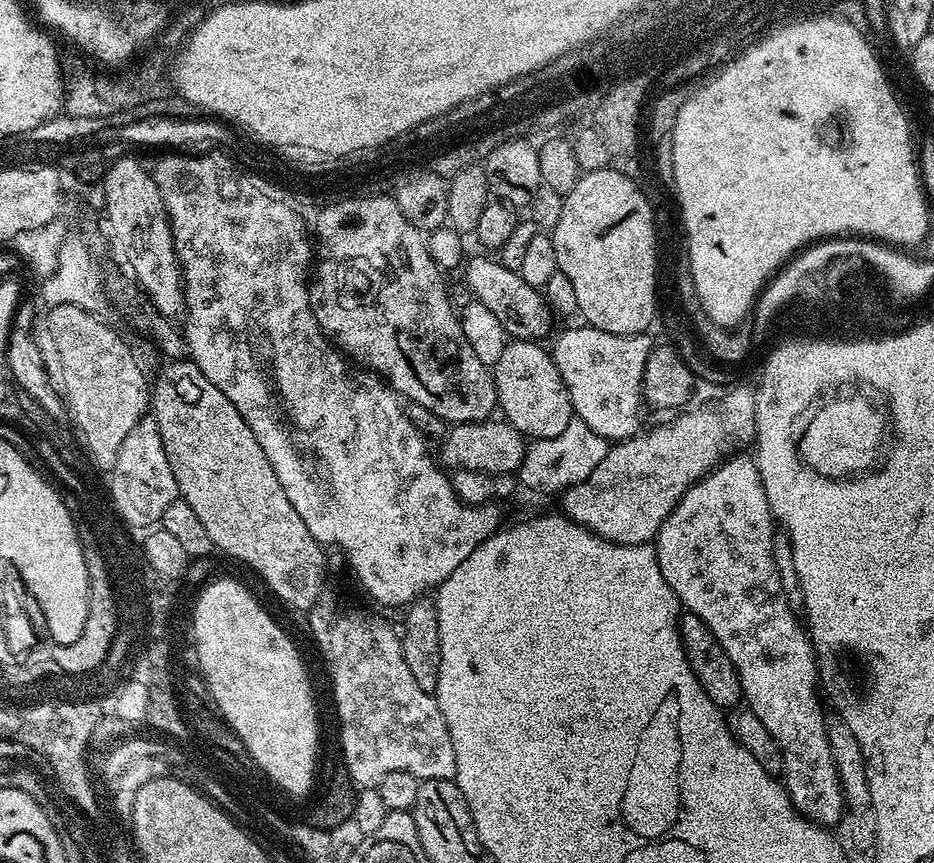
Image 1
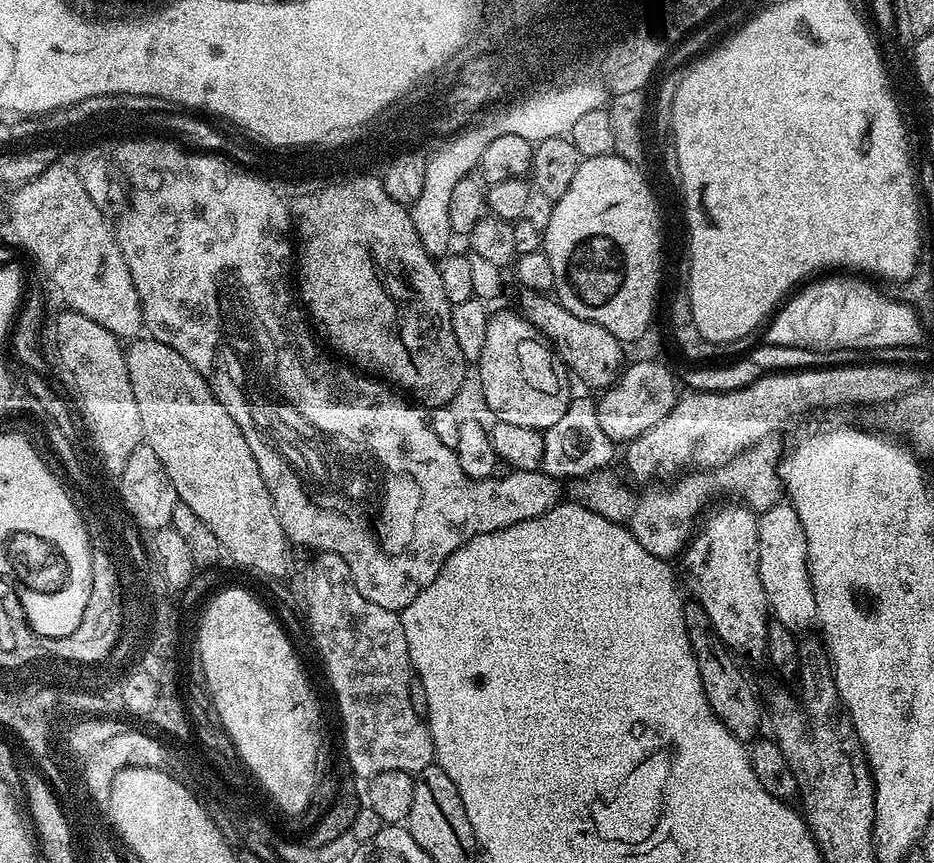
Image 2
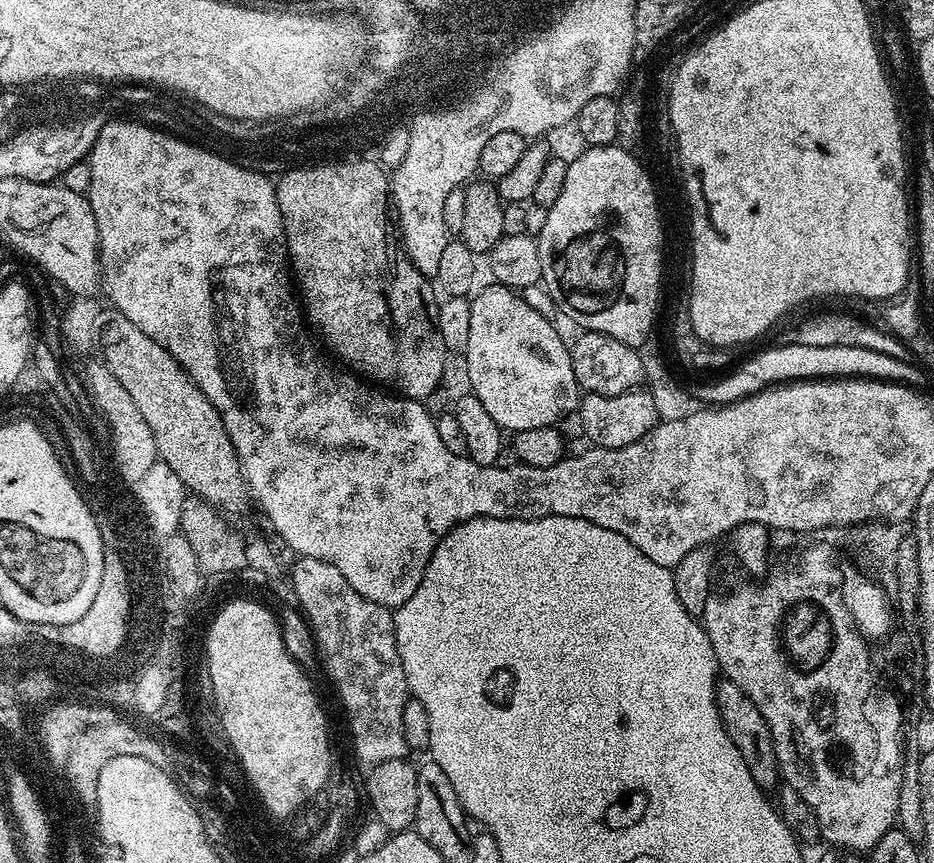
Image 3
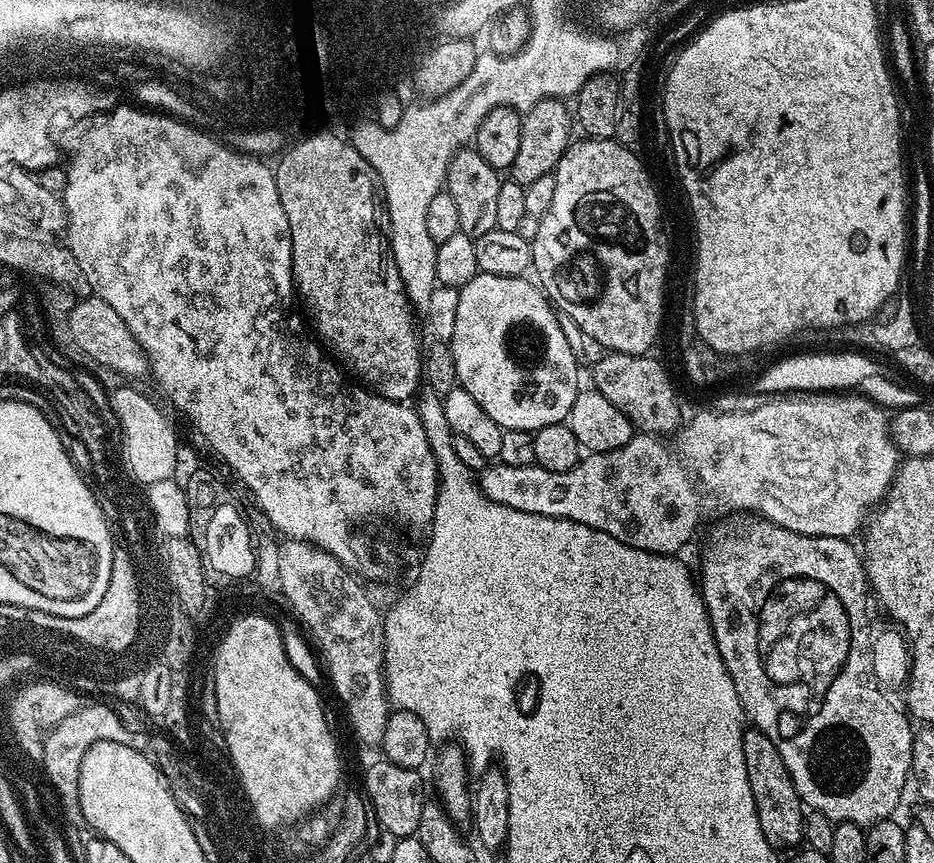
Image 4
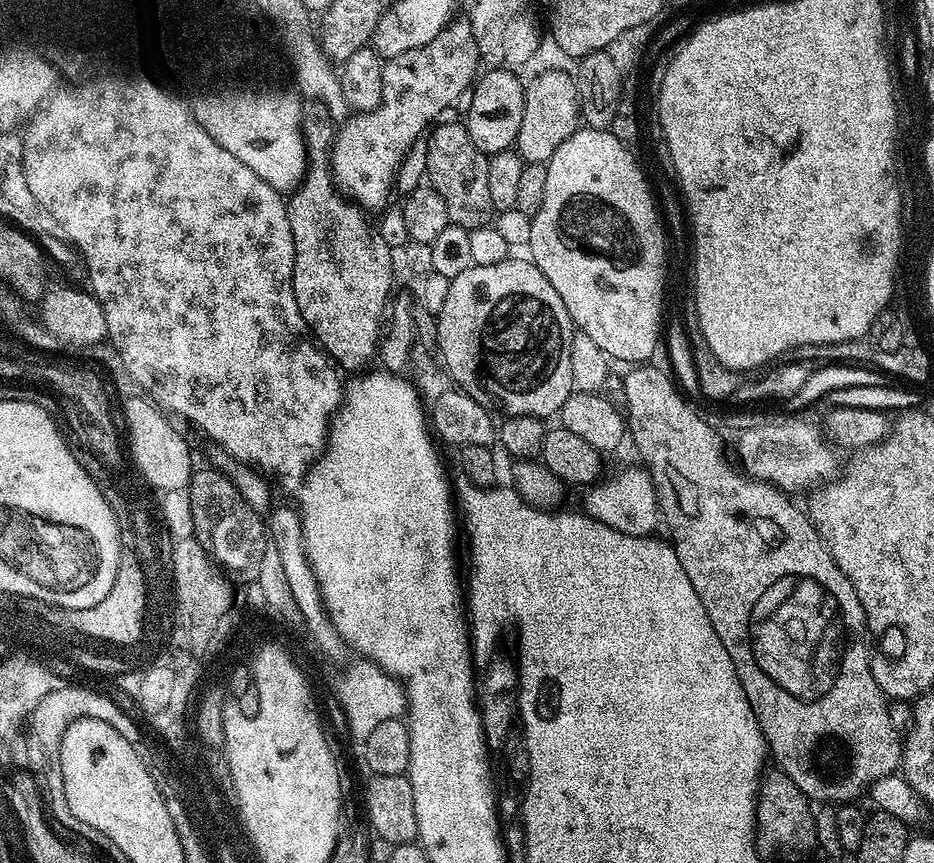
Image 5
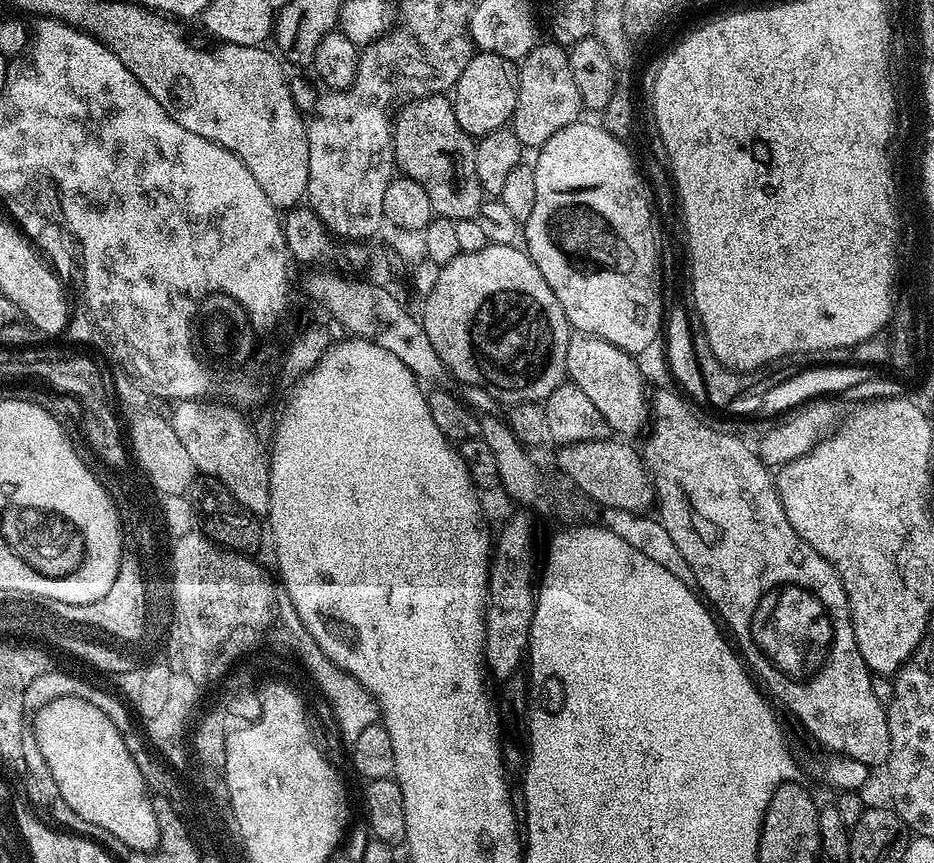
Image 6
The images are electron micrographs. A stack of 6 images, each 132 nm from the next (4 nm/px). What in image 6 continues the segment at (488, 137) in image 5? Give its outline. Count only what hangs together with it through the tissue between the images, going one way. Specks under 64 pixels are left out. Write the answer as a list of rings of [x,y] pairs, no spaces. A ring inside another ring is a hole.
[[[482,51],[473,54],[470,62],[466,62],[466,70],[462,70],[450,96],[454,114],[458,118],[458,126],[462,126],[462,130],[466,130],[466,134],[473,138],[505,127],[511,121],[514,106],[518,102],[519,77],[517,61],[508,60],[500,54]]]

